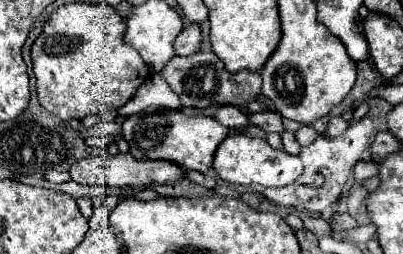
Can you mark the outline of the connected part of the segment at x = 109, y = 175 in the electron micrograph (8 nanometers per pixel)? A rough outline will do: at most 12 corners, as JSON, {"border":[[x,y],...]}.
{"border":[[129,153],[79,159],[81,185],[165,185],[185,177],[169,161]]}

